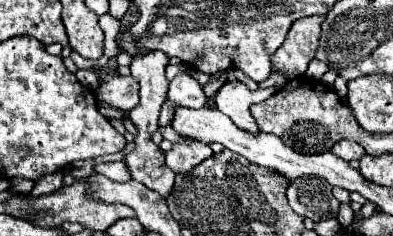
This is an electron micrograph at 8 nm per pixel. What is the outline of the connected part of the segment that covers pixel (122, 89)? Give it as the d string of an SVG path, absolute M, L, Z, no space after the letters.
M112 76L96 92L100 102L108 102L118 110L130 112L138 104L138 80L132 76Z

